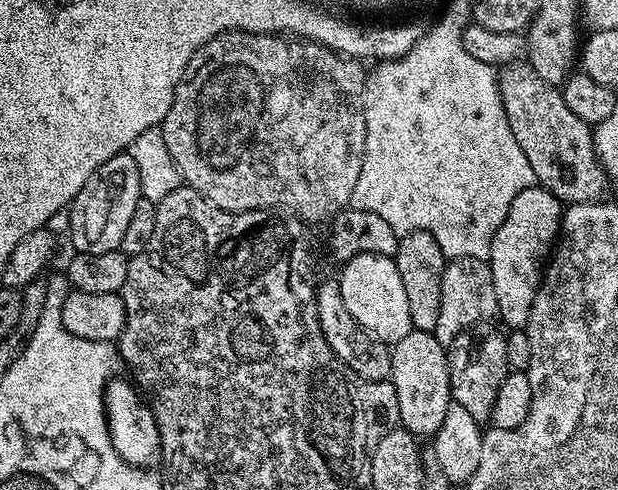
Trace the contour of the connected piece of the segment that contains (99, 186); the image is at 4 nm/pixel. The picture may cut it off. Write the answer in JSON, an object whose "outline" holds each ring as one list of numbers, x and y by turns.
{"outline":[[125,151,106,159,94,175,78,191,72,200,72,245,76,253,102,255,102,251,119,249,122,235,126,235,126,226,134,215,134,207,141,201,138,166,135,165,131,152]]}

